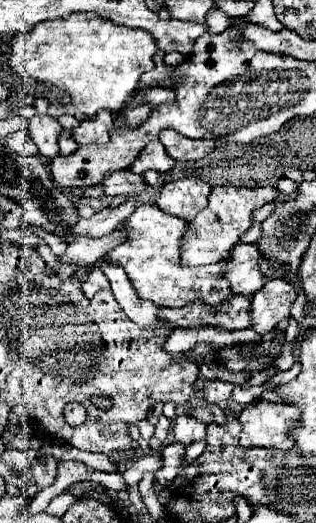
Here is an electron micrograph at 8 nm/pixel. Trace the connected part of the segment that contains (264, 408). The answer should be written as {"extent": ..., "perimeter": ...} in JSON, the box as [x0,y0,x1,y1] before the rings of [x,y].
{"extent":[239,401,299,449],"perimeter":[[[255,401],[243,409],[239,421],[243,425],[239,443],[243,447],[291,449],[291,433],[287,425],[299,419],[299,409],[289,403]]]}

